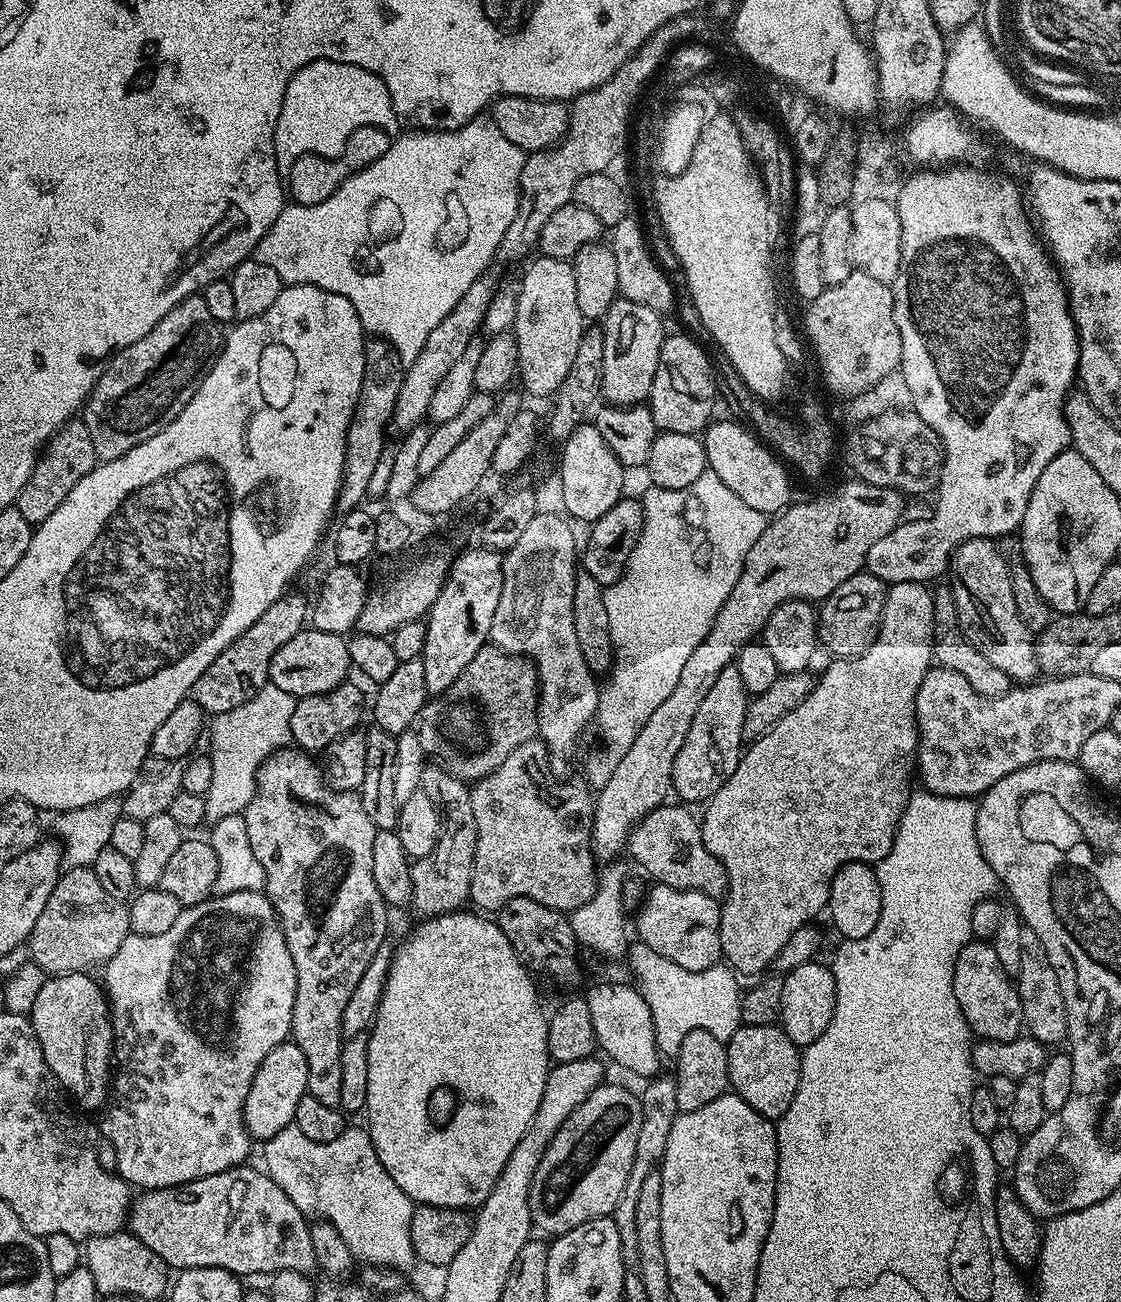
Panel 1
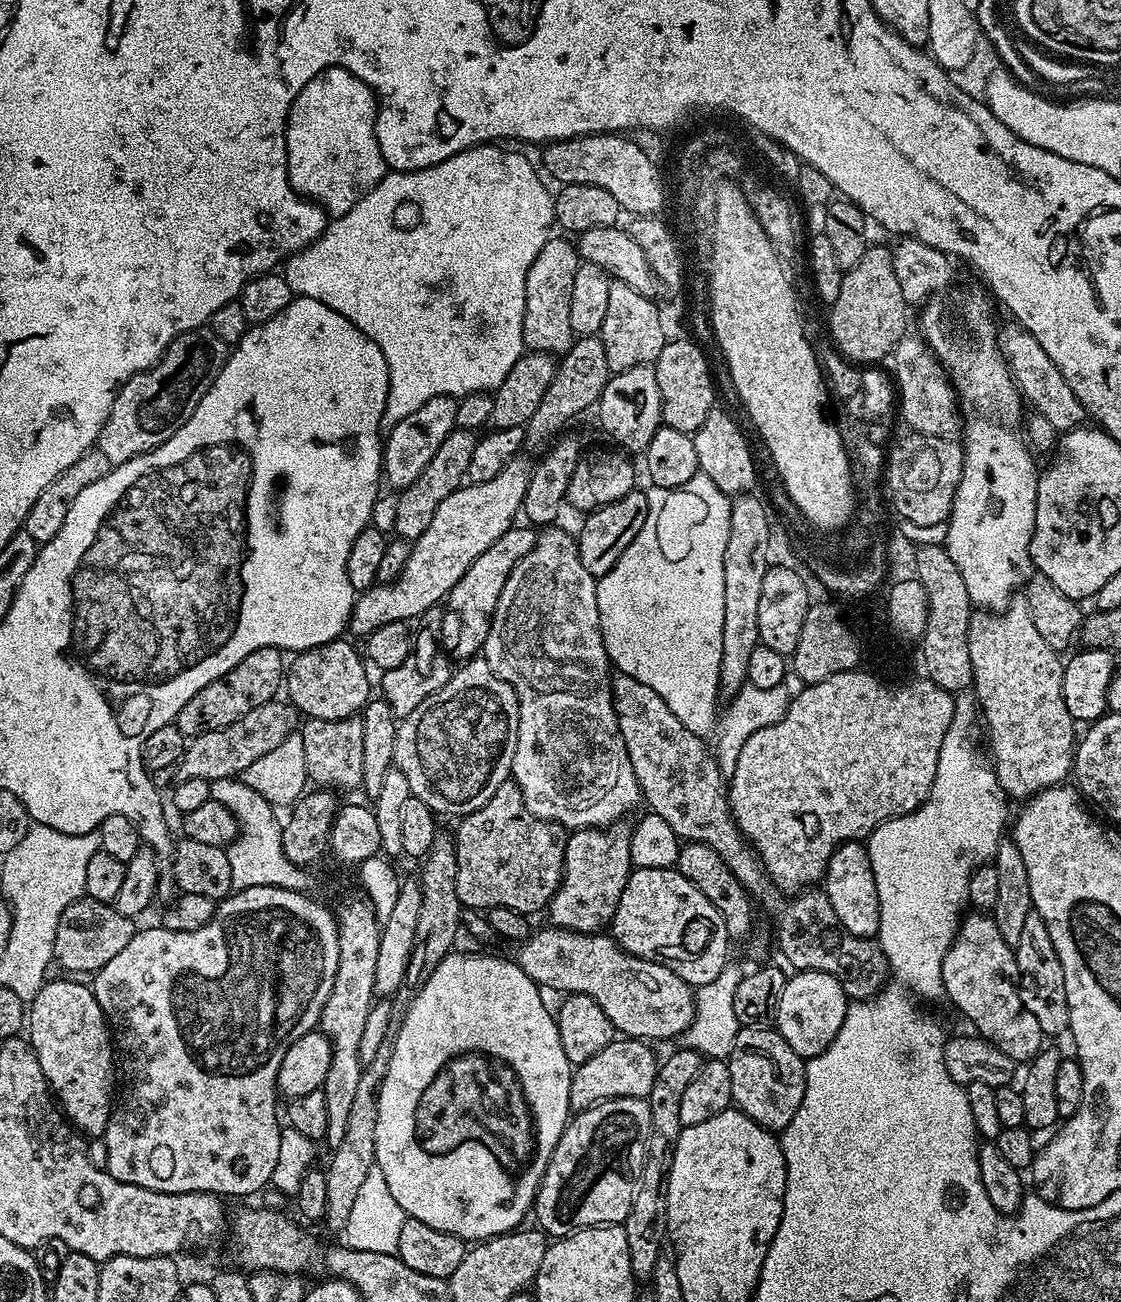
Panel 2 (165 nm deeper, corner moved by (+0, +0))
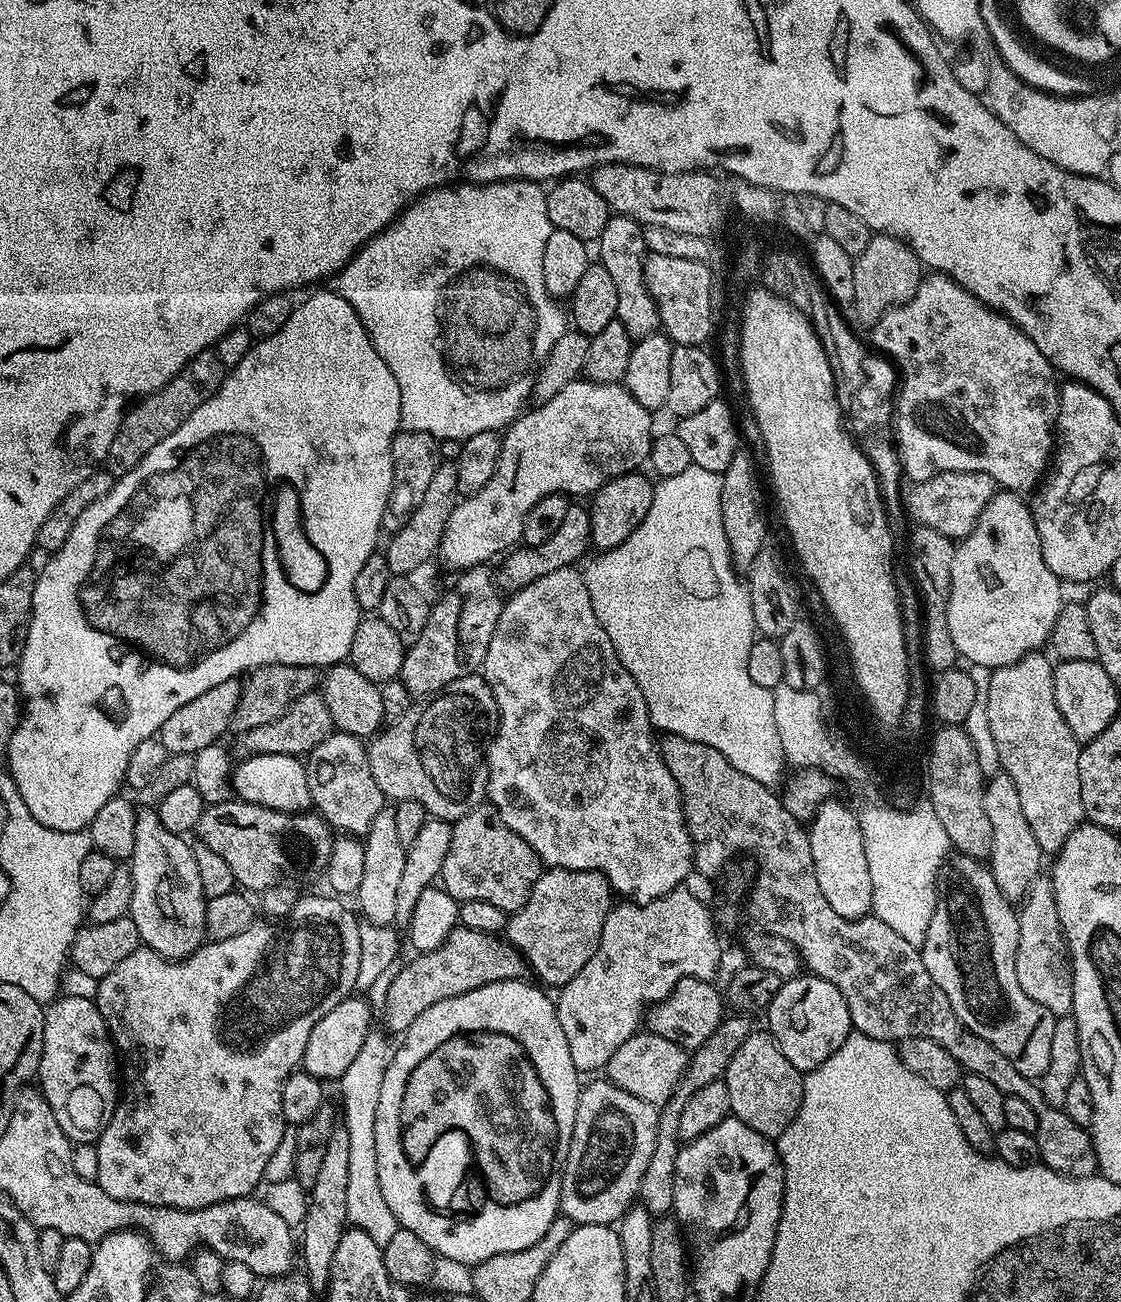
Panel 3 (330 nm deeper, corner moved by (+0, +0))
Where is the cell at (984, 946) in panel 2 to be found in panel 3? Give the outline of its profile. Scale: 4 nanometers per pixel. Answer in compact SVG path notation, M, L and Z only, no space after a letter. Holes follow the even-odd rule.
M953 855L944 861L940 873L936 875L936 905L926 930L922 955L926 970L930 970L930 978L942 986L942 994L950 998L950 1006L954 1006L954 1014L958 1014L965 1028L990 1042L998 1054L1003 1054L1014 1065L1018 1074L1039 1081L1046 1066L1050 1066L1050 1041L1058 1018L1050 1014L1046 1006L1038 1006L1038 1002L1029 998L1018 983L1016 951L1019 921L1017 909L998 890L998 882L994 882L994 874L987 863L969 856Z

